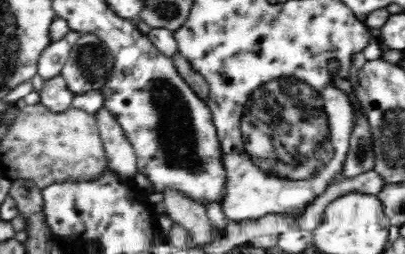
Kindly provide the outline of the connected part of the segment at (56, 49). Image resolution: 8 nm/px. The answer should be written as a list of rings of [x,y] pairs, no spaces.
[[[70,30],[61,40],[52,42],[42,52],[42,56],[38,60],[38,74],[44,81],[60,74],[73,45],[81,38],[81,35],[81,32]]]

